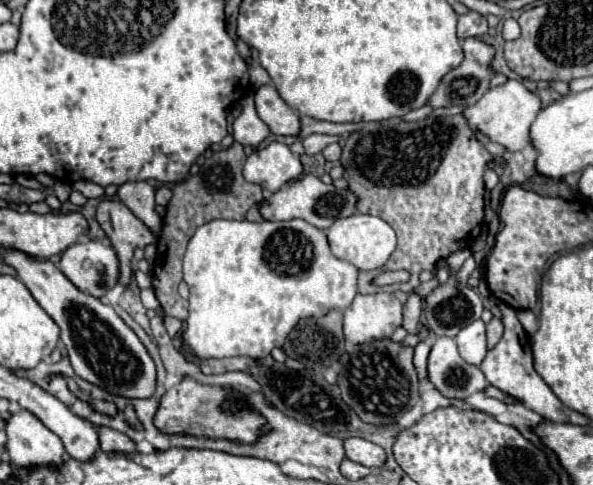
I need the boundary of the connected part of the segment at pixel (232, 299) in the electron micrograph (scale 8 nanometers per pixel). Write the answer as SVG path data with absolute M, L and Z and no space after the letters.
M302 219L292 221L210 221L196 229L184 255L184 281L190 287L190 315L182 345L198 359L224 357L268 357L272 349L282 347L292 327L306 317L324 317L330 309L346 309L356 295L358 269L330 253L326 233Z

